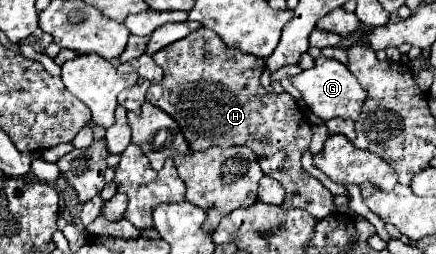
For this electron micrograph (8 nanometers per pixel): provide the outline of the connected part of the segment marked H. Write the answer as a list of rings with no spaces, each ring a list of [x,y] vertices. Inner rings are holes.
[[[198,28],[190,36],[156,52],[154,62],[162,66],[164,80],[150,86],[146,100],[178,122],[184,136],[188,136],[190,150],[208,150],[212,146],[228,148],[236,144],[250,146],[258,158],[264,158],[264,166],[260,166],[264,174],[284,186],[284,208],[304,208],[320,220],[336,212],[332,192],[310,176],[300,162],[310,146],[312,126],[290,94],[268,94],[262,90],[260,76],[264,72],[264,60],[236,52],[216,32]]]

